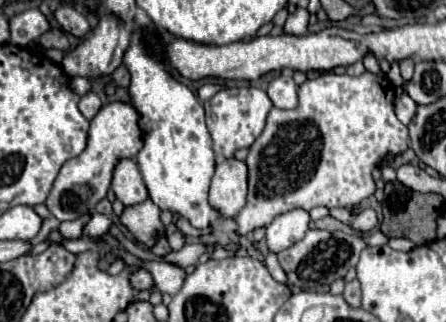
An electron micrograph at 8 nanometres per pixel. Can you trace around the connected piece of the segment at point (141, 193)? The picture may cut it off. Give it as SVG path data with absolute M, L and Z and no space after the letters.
M121 158L113 170L113 180L111 180L111 190L115 196L125 204L133 206L143 202L149 194L143 184L141 172L137 168L137 162L131 158Z

